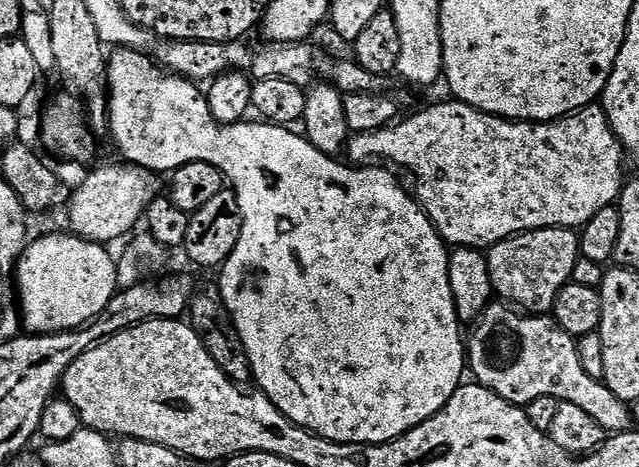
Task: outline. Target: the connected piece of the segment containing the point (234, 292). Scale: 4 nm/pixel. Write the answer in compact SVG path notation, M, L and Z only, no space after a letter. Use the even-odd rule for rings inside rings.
M135 47L116 48L112 52L115 54L111 53L106 62L105 89L109 94L110 136L115 136L116 147L127 155L126 160L132 165L140 165L142 169L160 175L170 175L185 163L213 163L213 167L222 171L230 188L235 190L237 203L241 203L241 239L237 239L233 255L229 255L221 267L220 273L223 274L217 278L217 284L225 299L225 307L229 307L229 315L237 327L237 335L241 335L241 343L245 343L254 384L259 384L256 386L295 425L346 445L383 445L437 415L437 411L441 411L441 407L445 407L459 386L464 384L465 337L459 334L461 322L453 303L453 290L449 288L448 246L435 230L429 215L409 192L408 186L406 189L387 169L342 165L334 156L317 151L306 136L298 132L290 133L293 131L282 125L264 123L259 119L244 119L231 125L219 122L210 113L204 90L196 82L160 67L152 58L151 62L137 50Z

